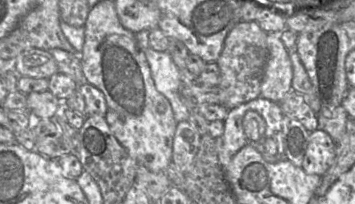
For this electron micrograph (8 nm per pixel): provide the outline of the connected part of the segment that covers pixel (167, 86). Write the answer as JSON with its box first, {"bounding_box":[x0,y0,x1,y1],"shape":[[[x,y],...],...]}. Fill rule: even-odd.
{"bounding_box":[144,47,191,121],"shape":[[[149,47],[144,52],[155,87],[169,100],[176,121],[188,121],[191,110],[183,104],[180,98],[182,87],[180,69],[168,51],[160,52]]]}

